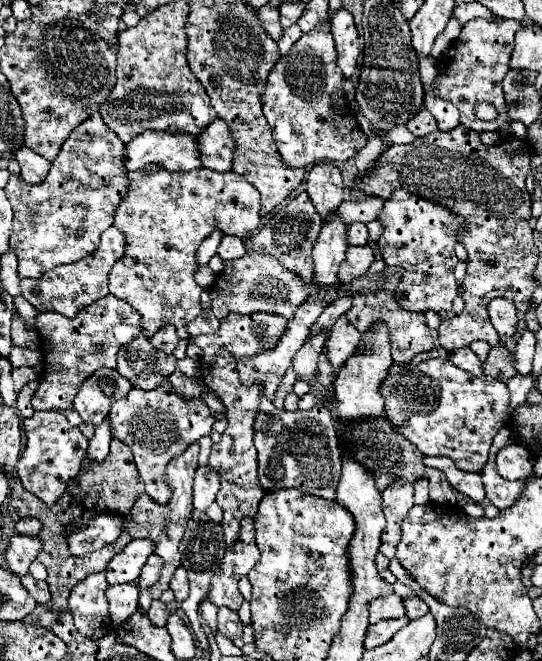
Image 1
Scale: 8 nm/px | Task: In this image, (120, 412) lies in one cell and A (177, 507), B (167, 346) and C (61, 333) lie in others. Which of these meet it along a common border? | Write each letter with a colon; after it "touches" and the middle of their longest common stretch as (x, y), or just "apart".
A: touches (165, 481)
B: apart
C: apart

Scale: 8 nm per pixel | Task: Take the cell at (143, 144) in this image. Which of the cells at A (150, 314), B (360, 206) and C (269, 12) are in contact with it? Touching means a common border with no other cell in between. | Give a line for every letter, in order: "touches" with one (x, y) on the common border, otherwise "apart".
A: touches (165, 168)
B: apart
C: apart

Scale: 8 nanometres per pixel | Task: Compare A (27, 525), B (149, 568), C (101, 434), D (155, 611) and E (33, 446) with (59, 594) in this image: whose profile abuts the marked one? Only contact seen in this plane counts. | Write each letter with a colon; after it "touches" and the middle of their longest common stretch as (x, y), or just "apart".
A: touches (35, 518)
B: apart
C: touches (104, 458)
D: apart
E: touches (60, 494)

